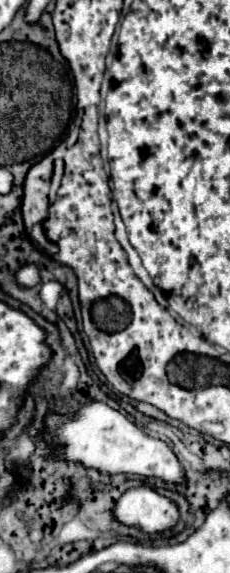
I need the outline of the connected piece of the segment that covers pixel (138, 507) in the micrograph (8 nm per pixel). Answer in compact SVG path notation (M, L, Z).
M147 484L129 488L115 502L113 516L117 522L125 526L135 526L147 534L169 532L177 526L181 518L179 506Z

